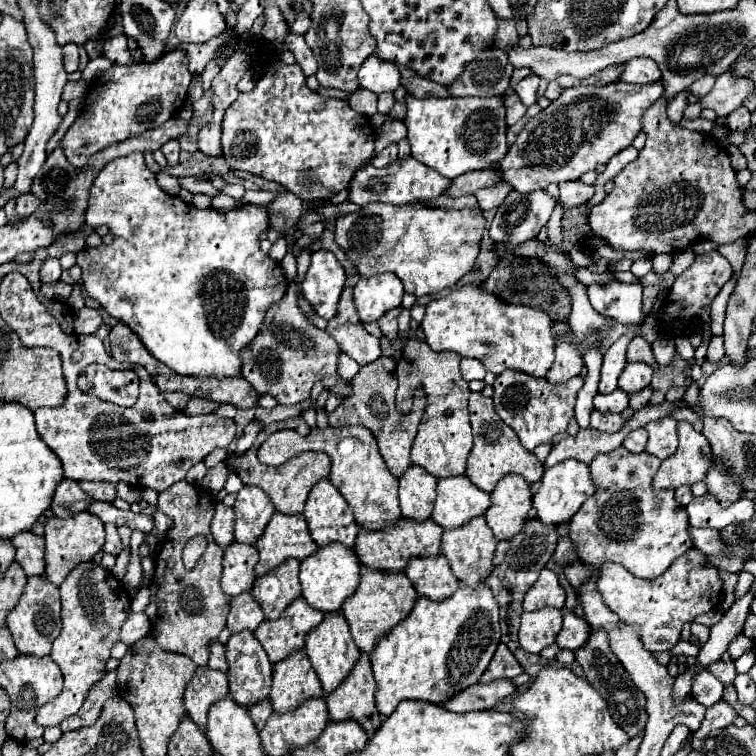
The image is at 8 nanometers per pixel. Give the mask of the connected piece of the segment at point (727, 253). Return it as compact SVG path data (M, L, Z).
M741 238L739 242L733 242L733 244L725 244L725 246L719 246L717 248L719 254L723 254L731 266L733 266L733 272L739 274L741 272L741 266L745 262L745 252L747 252L747 240Z

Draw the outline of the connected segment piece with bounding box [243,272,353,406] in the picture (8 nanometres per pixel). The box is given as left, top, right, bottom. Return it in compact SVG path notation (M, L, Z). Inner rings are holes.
M297 272L297 280L289 284L287 294L271 312L261 326L261 334L257 334L255 342L243 350L243 378L257 390L257 394L271 394L279 404L293 406L311 396L315 382L321 382L323 388L335 392L341 400L347 400L353 390L351 382L343 380L337 370L341 348L339 344L315 324L307 320L307 316L299 310L297 298L303 282L303 274Z

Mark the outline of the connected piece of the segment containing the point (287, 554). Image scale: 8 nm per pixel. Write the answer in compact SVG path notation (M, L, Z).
M275 512L271 522L267 524L263 536L257 540L259 564L257 576L265 576L275 566L283 564L289 558L305 560L309 554L315 554L317 546L309 536L307 522L303 514L279 514Z

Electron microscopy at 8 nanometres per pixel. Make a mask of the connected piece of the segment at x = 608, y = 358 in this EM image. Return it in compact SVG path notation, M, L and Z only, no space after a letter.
M621 336L603 356L603 366L601 366L601 382L599 382L599 392L609 394L617 388L617 378L623 372L627 360L625 352L631 342L631 336Z

